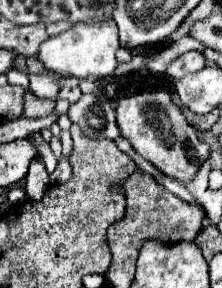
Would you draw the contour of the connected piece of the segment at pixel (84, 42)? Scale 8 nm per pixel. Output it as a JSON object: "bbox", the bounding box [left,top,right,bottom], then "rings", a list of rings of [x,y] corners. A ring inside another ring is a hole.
{"bbox":[38,20,120,78],"rings":[[[108,20],[108,22],[100,22],[100,24],[74,24],[70,30],[42,42],[38,56],[44,62],[44,66],[52,72],[70,74],[76,78],[86,78],[86,76],[102,78],[102,76],[110,76],[114,72],[114,68],[118,64],[116,62],[118,48],[120,48],[118,28],[116,28],[114,20]]]}

